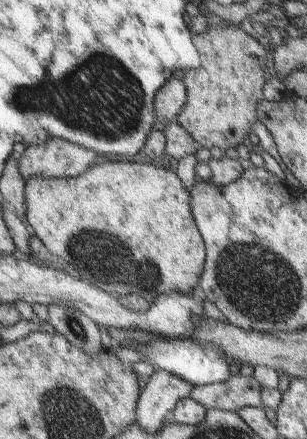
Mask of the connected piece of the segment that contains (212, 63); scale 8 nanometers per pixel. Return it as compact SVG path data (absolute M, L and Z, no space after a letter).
M235 24L230 25L229 28L210 25L202 35L194 34L201 68L183 75L188 98L178 122L194 137L199 148L206 150L214 146L220 150L235 150L246 136L253 138L251 126L259 117L258 102L262 102L262 56L266 56L266 52L255 38L238 30Z

